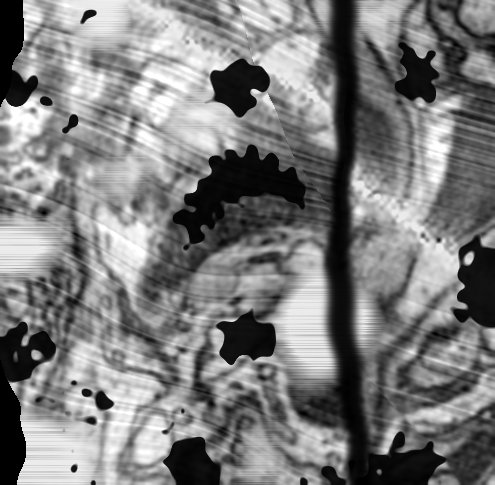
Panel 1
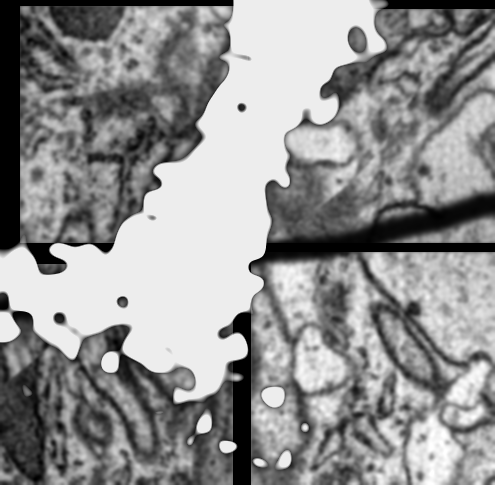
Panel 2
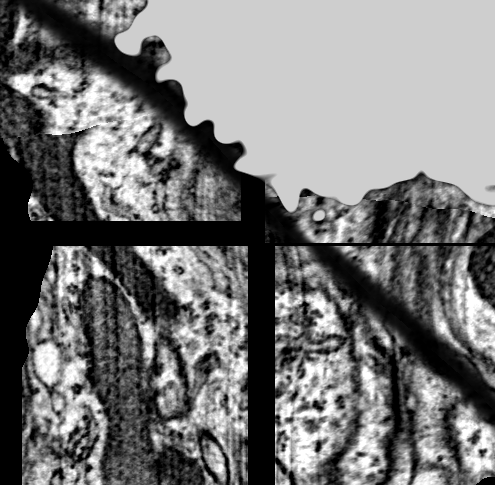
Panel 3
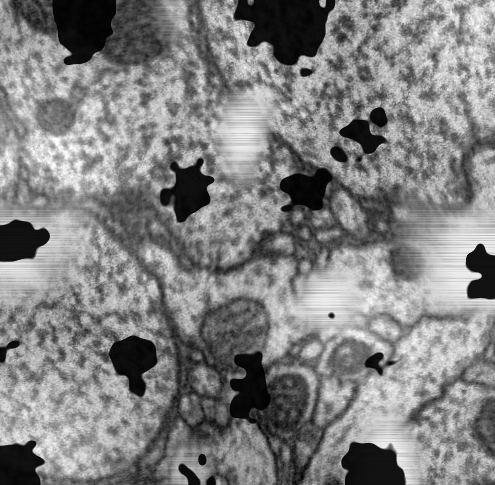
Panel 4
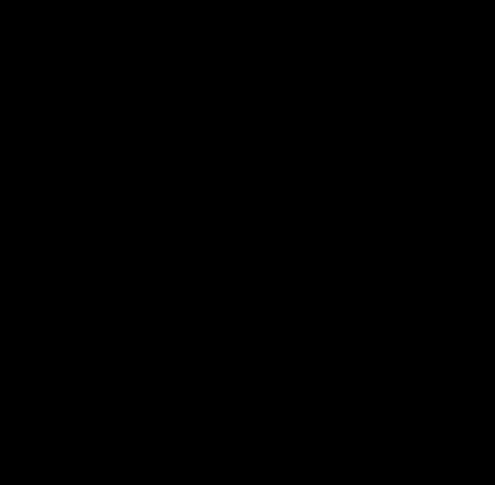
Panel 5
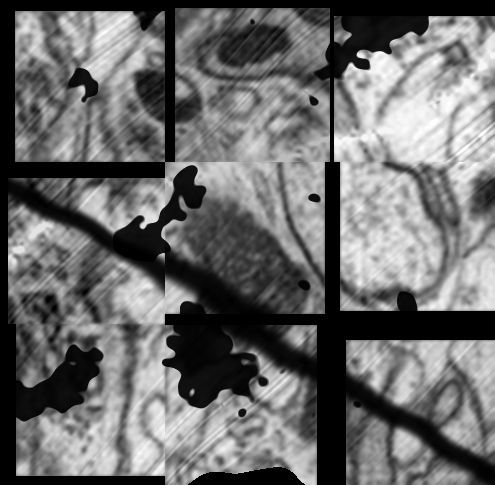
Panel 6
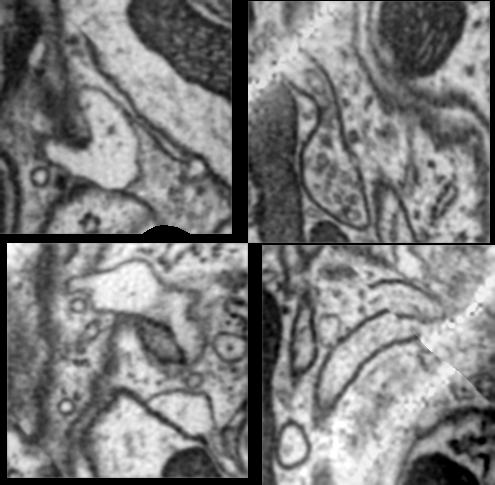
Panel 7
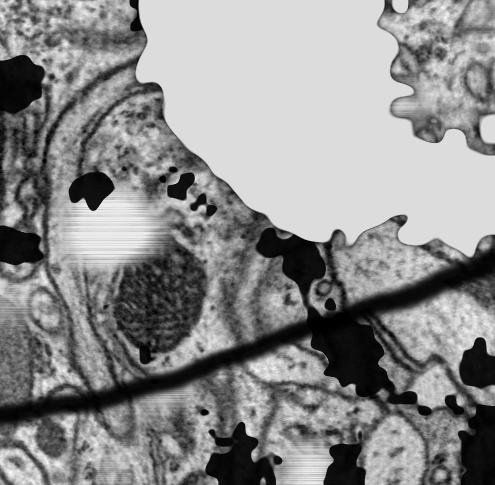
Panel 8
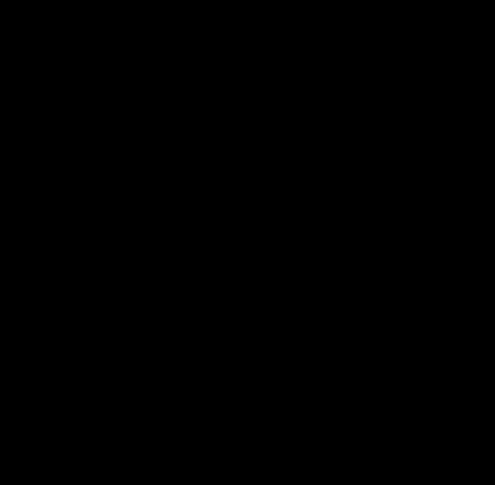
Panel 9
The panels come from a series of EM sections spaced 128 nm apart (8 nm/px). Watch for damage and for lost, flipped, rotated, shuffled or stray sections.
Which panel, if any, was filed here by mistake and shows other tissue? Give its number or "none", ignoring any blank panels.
4

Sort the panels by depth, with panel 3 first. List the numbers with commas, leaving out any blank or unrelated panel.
3, 7, 8, 2, 6, 1

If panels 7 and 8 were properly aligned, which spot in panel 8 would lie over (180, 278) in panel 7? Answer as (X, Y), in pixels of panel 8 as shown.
(434, 77)

